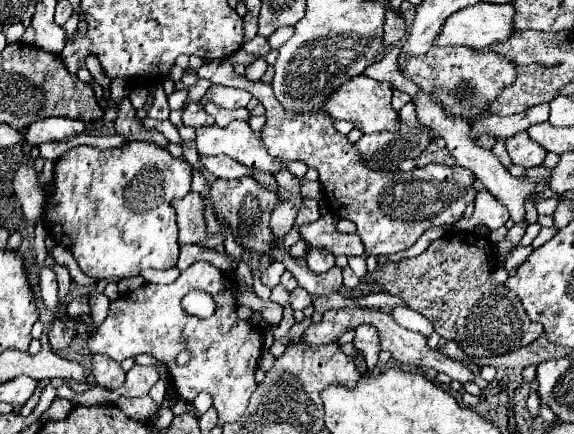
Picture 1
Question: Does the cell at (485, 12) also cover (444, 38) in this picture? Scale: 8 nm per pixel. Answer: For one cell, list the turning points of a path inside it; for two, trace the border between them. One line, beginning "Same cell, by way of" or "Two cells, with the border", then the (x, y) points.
Same cell, by way of (455, 34)

